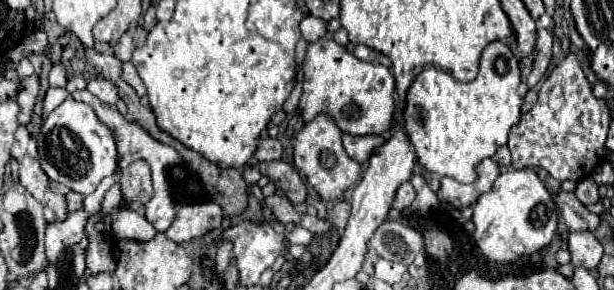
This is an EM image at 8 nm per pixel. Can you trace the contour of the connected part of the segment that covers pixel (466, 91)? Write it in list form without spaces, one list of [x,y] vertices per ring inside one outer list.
[[[504,41],[490,43],[480,59],[480,73],[470,83],[460,83],[450,73],[442,69],[424,69],[412,83],[406,95],[406,131],[410,137],[410,143],[416,149],[420,165],[438,177],[452,177],[460,183],[474,183],[478,179],[478,163],[486,157],[494,157],[494,153],[506,145],[510,129],[520,121],[522,117],[522,103],[524,99],[518,95],[520,87],[520,65],[514,57],[512,49]]]

